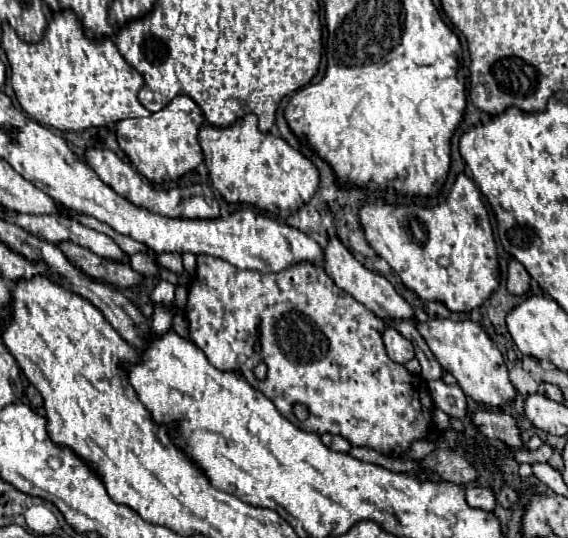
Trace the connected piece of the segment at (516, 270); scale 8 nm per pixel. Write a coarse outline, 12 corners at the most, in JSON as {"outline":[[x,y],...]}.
{"outline":[[514,258],[508,262],[510,294],[526,294],[530,274]]}

